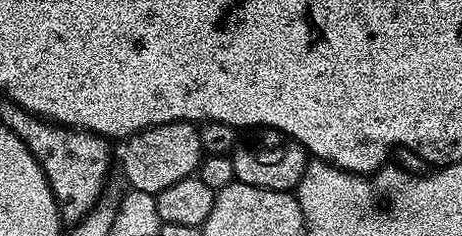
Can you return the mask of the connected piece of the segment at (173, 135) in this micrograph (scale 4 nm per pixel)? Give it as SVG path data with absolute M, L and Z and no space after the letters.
M167 122L157 126L147 126L137 134L123 139L124 151L119 151L118 162L124 165L124 178L133 190L160 194L170 184L183 178L191 178L200 169L200 159L204 157L204 146L200 142L199 129L191 122Z

